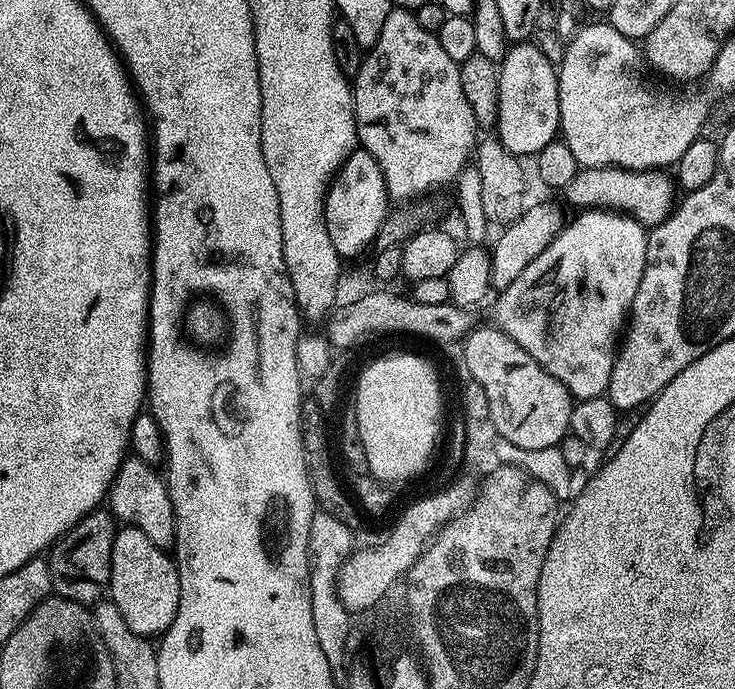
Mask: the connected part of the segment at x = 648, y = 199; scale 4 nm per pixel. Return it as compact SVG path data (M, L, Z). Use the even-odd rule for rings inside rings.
M585 168L567 185L564 195L567 202L578 210L623 212L645 228L653 228L660 225L675 207L674 190L673 179L660 170L627 172L623 168Z

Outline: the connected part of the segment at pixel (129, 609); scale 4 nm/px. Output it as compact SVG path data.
M121 527L112 547L107 595L114 606L118 606L126 626L130 626L134 634L149 638L163 637L174 622L180 605L180 579L175 559L165 549L154 546L142 530Z

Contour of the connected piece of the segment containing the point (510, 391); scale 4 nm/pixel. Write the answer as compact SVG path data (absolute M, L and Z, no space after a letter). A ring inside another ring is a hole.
M496 326L489 327L473 327L462 341L467 375L486 390L488 419L497 428L498 434L525 450L543 450L559 445L570 432L568 423L574 403L572 393L538 361L530 358L530 354L526 354L514 338Z

